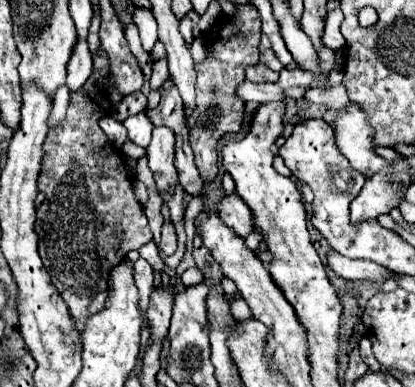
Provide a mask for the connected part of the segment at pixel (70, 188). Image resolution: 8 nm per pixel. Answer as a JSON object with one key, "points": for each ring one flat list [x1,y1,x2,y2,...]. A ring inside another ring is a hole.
{"points":[[99,50,99,54,93,58,93,74,87,80,87,84,81,88,81,92,71,94,67,118,61,122,61,126,49,130,45,144,43,144,43,160,41,160,41,174,37,188,45,194,43,204,37,208,37,222,35,232,39,236,39,254,41,260,51,276,53,286,57,286,59,294,67,302,71,316,75,318,75,326,83,332,85,322,89,318,87,306,89,302,103,290,109,288,109,272,113,266,117,266,127,252,139,250,143,244,147,244,153,236,147,226,147,216,143,212,143,206,133,196,133,180,123,168,123,156,119,150,109,142,105,132,99,128,99,118,107,116,111,112,111,102,97,90,95,80,99,76,107,76,107,58],[121,230,121,244,117,242,115,232]]}

